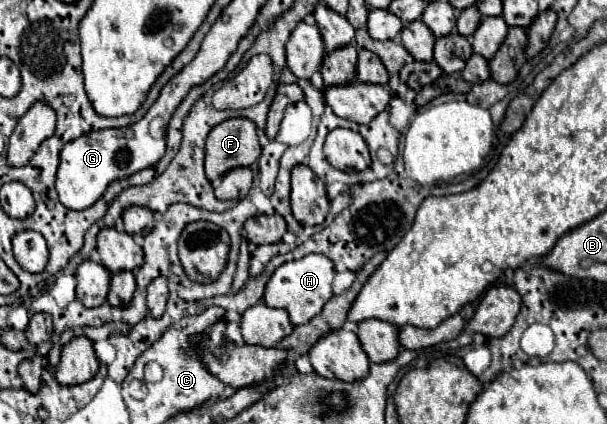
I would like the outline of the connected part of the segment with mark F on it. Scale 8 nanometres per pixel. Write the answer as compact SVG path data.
M232 118L214 126L206 140L206 178L214 182L234 168L248 168L260 158L256 126L248 118Z

